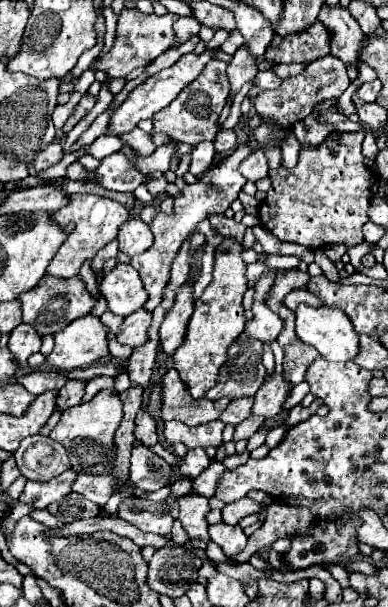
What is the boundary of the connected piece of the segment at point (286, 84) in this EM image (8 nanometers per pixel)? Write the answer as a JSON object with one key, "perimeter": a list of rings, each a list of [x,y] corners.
{"perimeter":[[[326,56],[326,58],[318,58],[314,62],[308,64],[308,68],[300,74],[300,76],[290,76],[282,82],[280,88],[276,90],[264,90],[256,96],[254,100],[254,108],[258,114],[262,114],[264,120],[274,120],[276,124],[280,124],[280,128],[274,129],[268,138],[265,146],[272,146],[275,134],[278,130],[288,130],[292,124],[304,120],[318,102],[324,100],[332,100],[338,98],[346,88],[350,86],[350,78],[346,74],[346,66],[342,60],[334,58],[334,56]]]}

